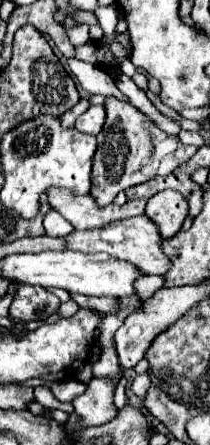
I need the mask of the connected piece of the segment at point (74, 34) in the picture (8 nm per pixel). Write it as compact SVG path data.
M82 24L82 26L74 26L74 28L68 28L68 38L72 42L72 46L82 46L86 44L90 38L88 38L88 24Z

